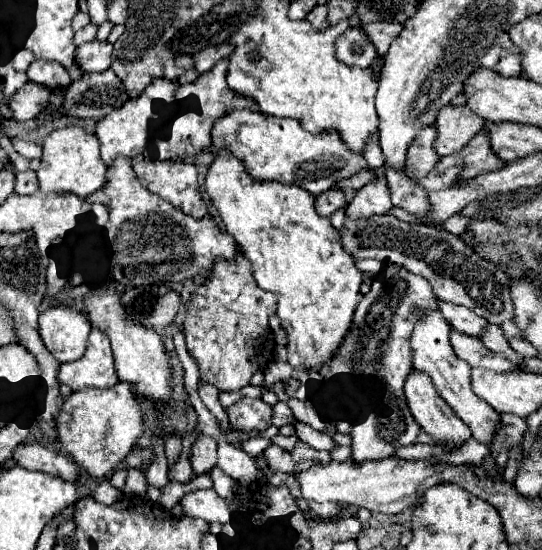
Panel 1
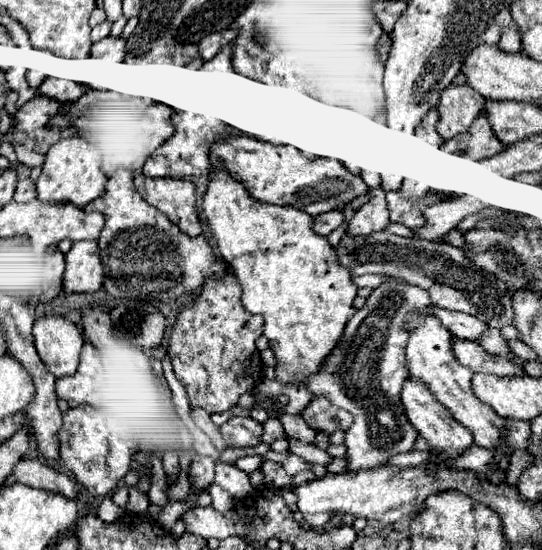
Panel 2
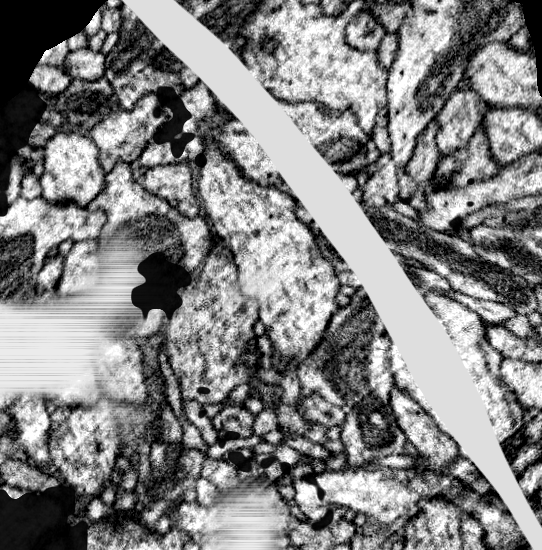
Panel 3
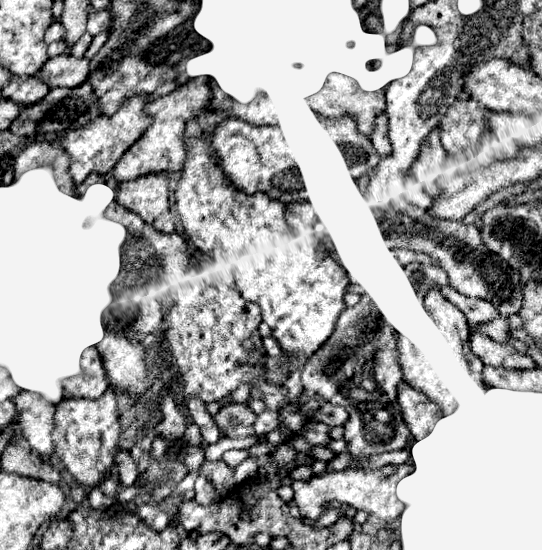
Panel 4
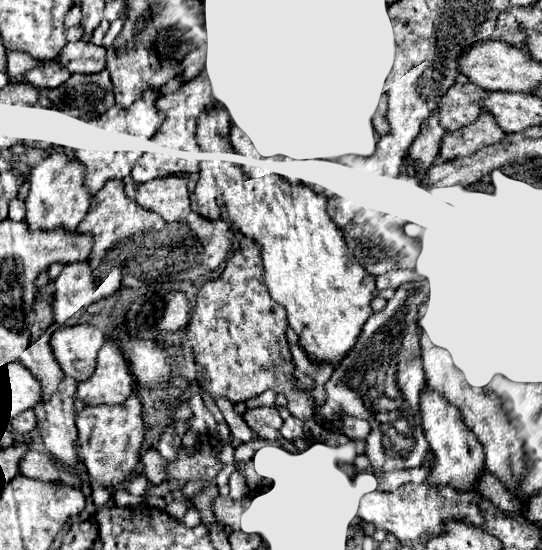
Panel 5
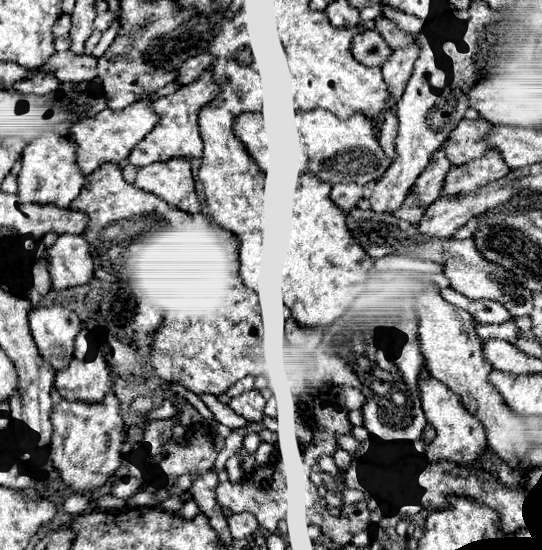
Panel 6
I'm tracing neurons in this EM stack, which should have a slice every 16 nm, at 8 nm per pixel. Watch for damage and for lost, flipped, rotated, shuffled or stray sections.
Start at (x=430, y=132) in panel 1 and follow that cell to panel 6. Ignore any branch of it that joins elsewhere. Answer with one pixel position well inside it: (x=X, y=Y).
(x=430, y=184)

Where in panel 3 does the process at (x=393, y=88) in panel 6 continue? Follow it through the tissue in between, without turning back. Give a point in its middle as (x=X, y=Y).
(x=389, y=46)

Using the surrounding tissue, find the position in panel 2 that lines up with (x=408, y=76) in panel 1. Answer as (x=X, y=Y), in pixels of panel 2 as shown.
(x=413, y=54)

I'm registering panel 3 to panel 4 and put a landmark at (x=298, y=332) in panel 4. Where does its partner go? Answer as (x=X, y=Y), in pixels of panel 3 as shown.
(x=293, y=330)

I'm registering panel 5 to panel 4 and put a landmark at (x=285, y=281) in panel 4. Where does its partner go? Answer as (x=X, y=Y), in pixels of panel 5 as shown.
(x=314, y=286)

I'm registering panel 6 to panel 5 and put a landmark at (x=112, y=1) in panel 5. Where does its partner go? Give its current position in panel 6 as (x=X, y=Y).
(x=105, y=10)

